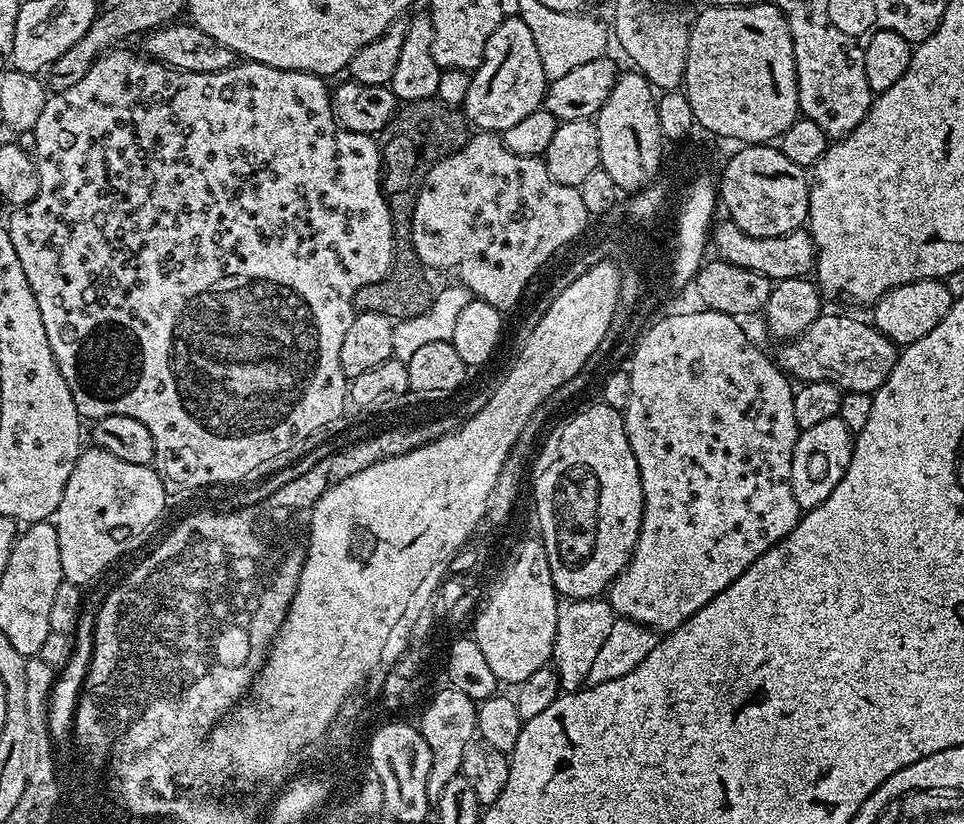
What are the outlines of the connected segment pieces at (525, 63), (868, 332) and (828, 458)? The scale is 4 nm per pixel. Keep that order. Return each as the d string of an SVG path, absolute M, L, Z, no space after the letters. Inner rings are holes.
M510 14L486 42L484 57L471 75L470 89L462 111L475 129L502 134L543 105L547 85L530 26L518 14Z
M821 314L803 334L779 345L780 367L800 382L829 380L844 392L875 392L886 383L890 370L894 370L898 348L889 336L865 320Z
M839 416L826 418L826 422L818 422L818 426L810 426L797 435L792 455L792 493L800 509L817 508L819 504L826 502L826 498L830 498L834 486L838 486L838 482L846 474L853 443L853 432Z

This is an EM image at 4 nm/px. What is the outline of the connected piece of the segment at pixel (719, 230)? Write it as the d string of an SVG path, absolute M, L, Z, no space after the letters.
M722 220L722 223L718 222L713 227L710 238L719 259L728 261L732 265L758 270L774 282L802 278L815 269L816 244L813 242L811 233L804 228L796 228L790 234L754 238L742 231L736 223Z

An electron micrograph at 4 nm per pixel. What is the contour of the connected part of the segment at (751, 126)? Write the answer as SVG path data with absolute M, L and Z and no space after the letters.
M772 2L702 9L690 24L682 91L688 97L696 123L705 127L713 137L725 136L747 146L767 144L783 136L800 112L792 35L783 12Z

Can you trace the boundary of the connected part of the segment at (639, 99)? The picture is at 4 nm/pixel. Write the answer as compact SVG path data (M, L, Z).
M629 70L628 73L617 75L616 85L606 98L606 102L600 107L594 117L594 123L598 130L598 150L600 151L600 167L614 178L616 185L625 193L633 194L648 187L655 181L656 175L660 172L660 159L664 156L665 141L660 135L660 123L658 122L658 100L654 95L654 89L647 78L641 72Z

